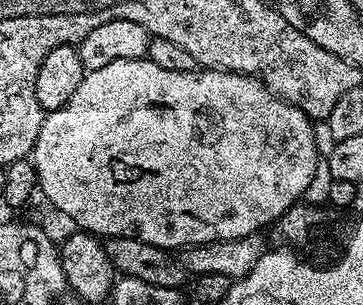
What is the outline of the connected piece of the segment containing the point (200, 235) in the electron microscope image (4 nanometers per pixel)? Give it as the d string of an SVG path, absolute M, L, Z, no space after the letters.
M119 60L118 62L110 62L110 66L102 66L102 70L94 70L93 72L85 72L82 78L82 86L78 86L78 90L74 90L74 98L70 98L70 102L66 102L64 108L59 108L53 112L47 113L42 122L42 130L38 130L38 138L32 147L32 155L30 157L32 165L36 168L36 182L39 191L44 192L44 196L61 212L64 216L69 216L73 220L77 229L91 232L93 236L101 238L111 238L113 236L136 236L142 242L150 242L159 248L167 248L169 250L183 250L193 244L209 244L215 240L237 240L243 236L249 236L251 232L260 232L274 225L277 219L292 204L297 203L303 197L304 191L310 185L310 180L314 176L318 153L316 153L316 132L313 121L308 119L308 115L300 108L295 108L292 104L287 104L280 96L272 92L271 89L264 85L264 81L256 79L255 76L244 76L240 72L226 72L223 68L205 68L194 72L179 72L178 70L162 70L162 66L154 66L154 62L149 60Z

